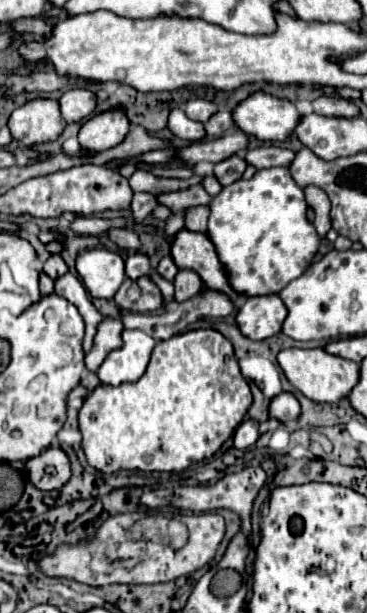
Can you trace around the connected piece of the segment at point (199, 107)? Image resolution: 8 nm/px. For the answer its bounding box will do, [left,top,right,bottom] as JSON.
[185,98,217,122]

